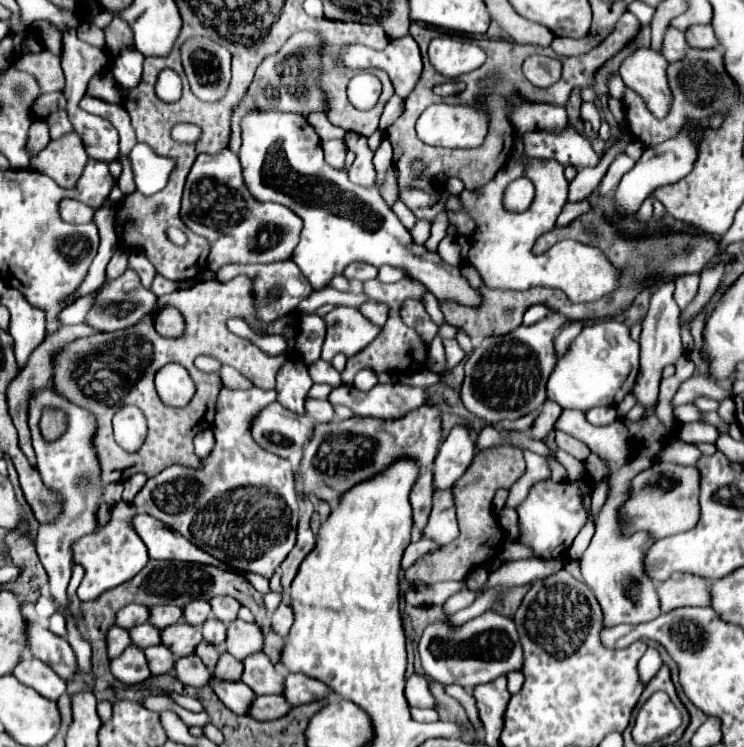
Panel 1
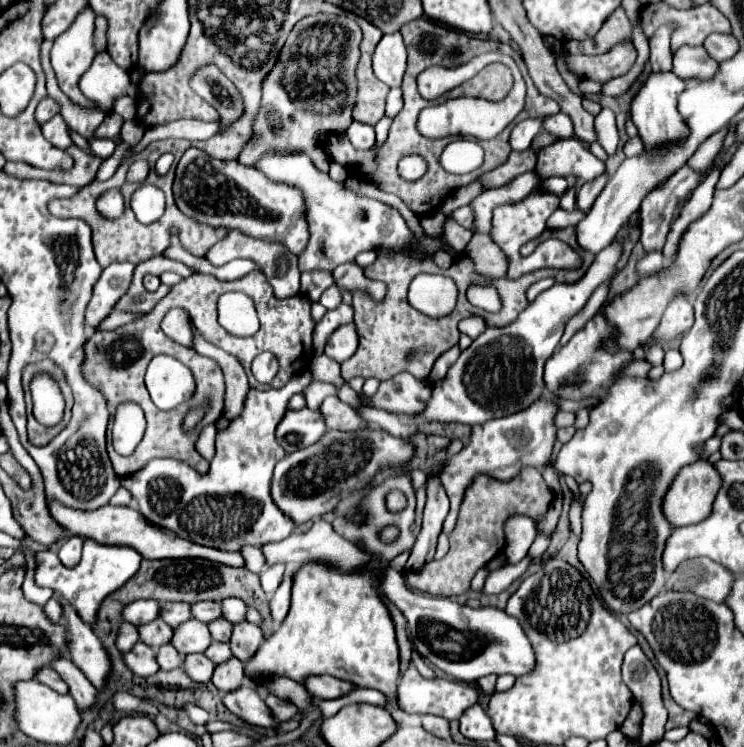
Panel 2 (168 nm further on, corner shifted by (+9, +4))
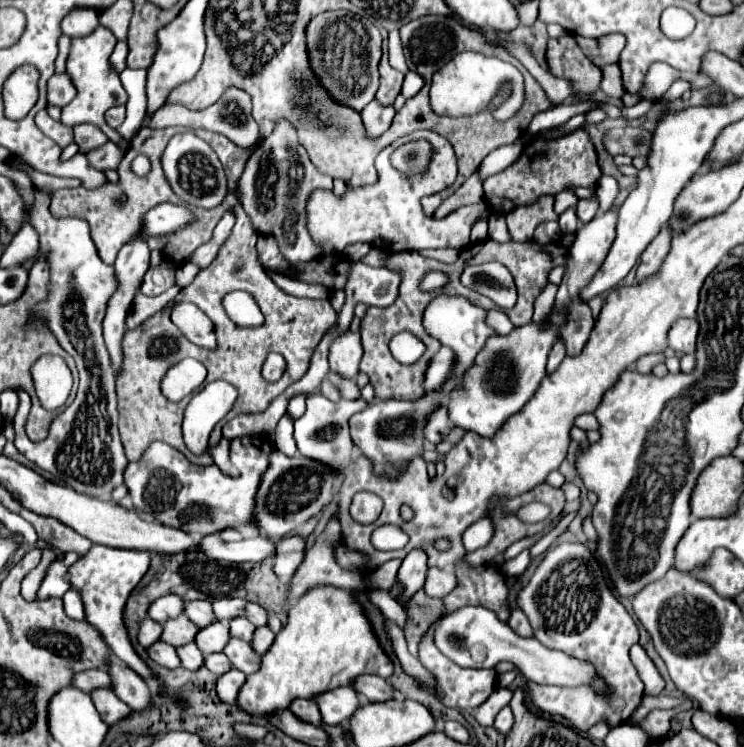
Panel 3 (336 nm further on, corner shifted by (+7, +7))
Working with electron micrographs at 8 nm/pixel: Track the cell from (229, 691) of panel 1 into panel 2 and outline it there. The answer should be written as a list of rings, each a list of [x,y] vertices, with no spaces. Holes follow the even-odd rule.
[[[241,686],[233,692],[227,692],[223,698],[225,708],[229,708],[235,716],[239,716],[243,722],[251,726],[261,726],[261,728],[275,728],[277,722],[271,718],[269,708],[265,706],[261,694],[253,686]]]

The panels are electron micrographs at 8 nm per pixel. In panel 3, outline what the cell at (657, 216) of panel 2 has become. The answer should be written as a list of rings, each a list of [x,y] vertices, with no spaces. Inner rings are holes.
[[[665,225],[661,229],[659,237],[655,237],[655,241],[651,241],[649,249],[641,255],[641,263],[635,273],[635,283],[641,283],[641,281],[659,273],[659,269],[661,269],[659,265],[663,265],[663,259],[669,253],[669,243],[671,243],[671,231]]]

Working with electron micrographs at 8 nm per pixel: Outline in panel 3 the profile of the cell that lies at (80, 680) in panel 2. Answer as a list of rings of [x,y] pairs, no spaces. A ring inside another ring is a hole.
[[[97,689],[95,693],[91,693],[91,697],[95,701],[99,715],[107,725],[115,725],[133,713],[133,709],[125,705],[111,689]]]

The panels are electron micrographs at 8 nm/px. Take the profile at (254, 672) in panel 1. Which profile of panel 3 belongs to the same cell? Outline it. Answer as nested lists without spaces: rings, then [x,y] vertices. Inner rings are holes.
[[[337,687],[335,691],[321,693],[315,701],[319,709],[323,709],[325,725],[347,723],[353,717],[353,713],[363,705],[357,691],[351,687]]]

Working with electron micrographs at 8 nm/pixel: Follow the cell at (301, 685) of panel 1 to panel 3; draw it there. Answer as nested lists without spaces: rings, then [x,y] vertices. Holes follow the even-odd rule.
[[[363,675],[355,681],[355,689],[359,695],[363,695],[365,699],[373,701],[389,701],[395,697],[395,687],[391,683],[387,683],[381,677],[375,675]]]

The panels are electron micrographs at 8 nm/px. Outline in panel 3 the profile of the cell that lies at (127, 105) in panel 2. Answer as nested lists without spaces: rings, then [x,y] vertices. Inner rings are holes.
[[[99,27],[95,33],[91,33],[85,39],[73,39],[71,53],[69,53],[69,59],[67,59],[67,73],[73,77],[77,95],[71,103],[67,103],[61,109],[61,123],[67,125],[67,127],[75,127],[75,125],[81,125],[81,123],[91,123],[91,125],[97,125],[113,143],[121,143],[121,141],[125,141],[121,137],[121,133],[117,133],[115,129],[111,129],[105,123],[105,111],[109,107],[127,103],[127,93],[125,93],[121,81],[119,81],[119,73],[109,63],[109,57],[115,49],[115,43],[117,43],[115,35],[105,27]]]

